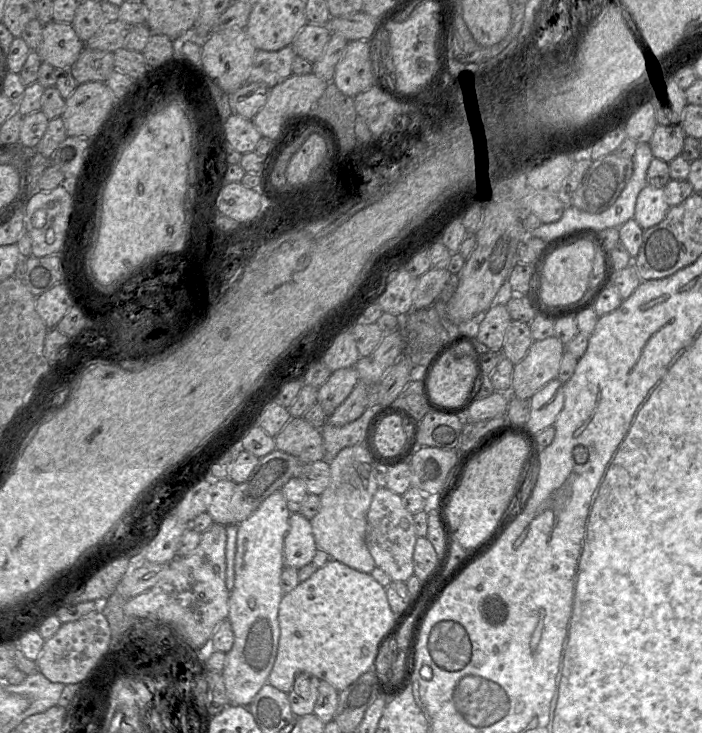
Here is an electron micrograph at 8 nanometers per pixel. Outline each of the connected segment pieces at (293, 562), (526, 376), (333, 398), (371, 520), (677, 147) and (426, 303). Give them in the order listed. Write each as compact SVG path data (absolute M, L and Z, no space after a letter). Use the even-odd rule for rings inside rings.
M301 513L291 514L289 530L284 539L284 567L302 568L312 562L317 549L311 521Z
M556 337L535 340L523 359L514 365L509 396L531 397L557 378L565 345Z
M355 367L331 372L329 378L317 390L317 403L327 417L347 398L357 383L358 374Z
M379 487L368 510L366 525L366 545L375 565L384 570L392 581L407 582L414 575L413 554L417 538L414 515L405 508L402 495Z
M681 124L657 125L649 141L653 157L669 163L681 155L686 136Z
M431 268L418 278L413 292L413 310L430 307L445 287L450 272L447 268Z

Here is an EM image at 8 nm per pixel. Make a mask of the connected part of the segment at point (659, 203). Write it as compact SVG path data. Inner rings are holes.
M647 184L638 194L634 219L642 229L648 229L660 223L669 208L663 187Z

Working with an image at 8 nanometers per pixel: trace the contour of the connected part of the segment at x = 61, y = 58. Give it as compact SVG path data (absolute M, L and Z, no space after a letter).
M50 21L44 25L42 41L35 51L42 62L56 69L72 67L85 48L72 24Z

